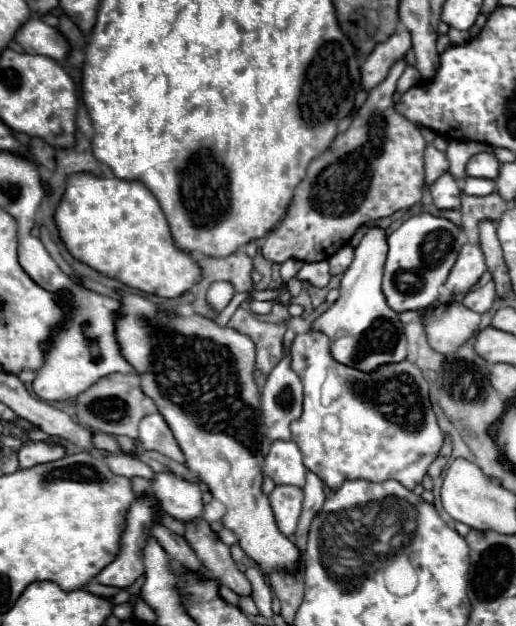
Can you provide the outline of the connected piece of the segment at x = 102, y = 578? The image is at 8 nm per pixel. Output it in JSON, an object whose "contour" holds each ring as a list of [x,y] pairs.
{"contour":[[[148,494],[138,498],[126,514],[126,530],[122,534],[122,550],[96,578],[100,584],[126,590],[142,576],[142,550],[154,524],[154,506],[158,500]]]}

